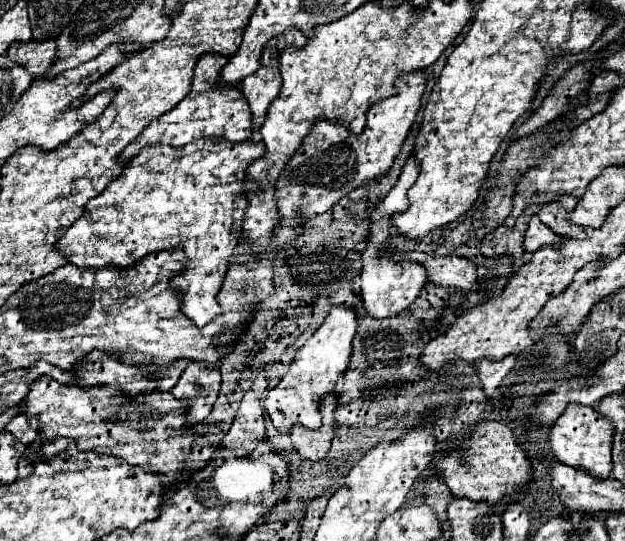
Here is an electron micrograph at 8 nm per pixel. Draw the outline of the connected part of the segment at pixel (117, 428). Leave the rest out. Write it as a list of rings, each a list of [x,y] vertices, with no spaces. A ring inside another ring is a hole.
[[[46,376],[36,380],[26,396],[26,416],[40,418],[40,432],[44,438],[72,438],[80,450],[116,456],[142,468],[148,466],[148,472],[162,472],[174,482],[174,474],[184,468],[194,436],[184,422],[186,406],[184,400],[174,398],[170,392],[146,392],[132,398],[116,390],[116,386],[70,386],[58,384]]]

